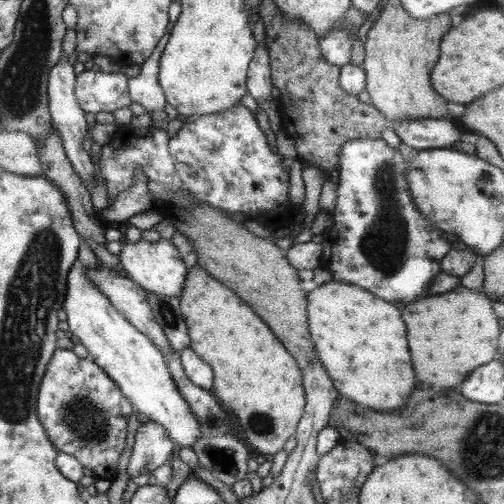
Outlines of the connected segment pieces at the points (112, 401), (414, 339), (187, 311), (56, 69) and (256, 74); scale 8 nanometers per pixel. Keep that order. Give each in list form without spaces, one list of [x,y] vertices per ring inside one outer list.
[[[67,349],[53,351],[41,378],[36,414],[49,442],[58,452],[73,456],[81,467],[91,470],[95,479],[111,482],[125,446],[127,422],[133,412],[121,390],[92,360],[79,358]]]
[[[458,284],[457,288],[449,292],[443,292],[439,296],[433,296],[421,302],[407,304],[401,310],[401,318],[407,326],[411,362],[413,362],[415,378],[419,382],[427,382],[429,386],[437,386],[437,388],[455,388],[465,380],[465,376],[473,368],[496,358],[500,327],[491,303],[492,301],[486,297],[486,294],[483,294],[483,291],[468,289]]]
[[[195,264],[191,270],[186,270],[185,282],[181,288],[181,294],[179,294],[180,300],[180,310],[185,321],[185,326],[187,327],[188,337],[190,340],[189,347],[203,362],[207,362],[211,366],[212,370],[212,388],[211,394],[213,398],[217,400],[219,404],[225,406],[226,409],[231,410],[239,422],[239,428],[243,430],[245,434],[245,440],[247,440],[246,446],[249,447],[250,451],[255,454],[265,455],[271,457],[279,452],[283,448],[283,445],[289,437],[293,437],[296,432],[296,427],[298,426],[299,420],[301,419],[304,407],[305,407],[305,396],[304,388],[302,387],[302,374],[300,373],[300,368],[297,368],[296,360],[293,360],[287,350],[281,346],[281,342],[269,332],[269,328],[263,324],[263,320],[253,312],[245,302],[241,300],[232,290],[225,288],[221,283],[213,280],[199,264]]]
[[[63,54],[59,58],[59,62],[55,65],[48,74],[47,83],[47,98],[48,110],[51,117],[51,124],[53,129],[57,131],[57,135],[61,137],[61,147],[67,160],[71,163],[73,170],[77,176],[81,178],[82,185],[89,192],[91,188],[91,180],[93,180],[93,163],[91,163],[91,156],[81,147],[83,139],[87,138],[87,122],[85,121],[85,113],[79,105],[74,96],[74,80],[75,72],[73,72],[72,64],[67,61],[67,56]]]
[[[263,41],[254,48],[252,60],[248,64],[245,78],[245,92],[257,104],[271,100],[272,82],[270,78],[269,56]]]

